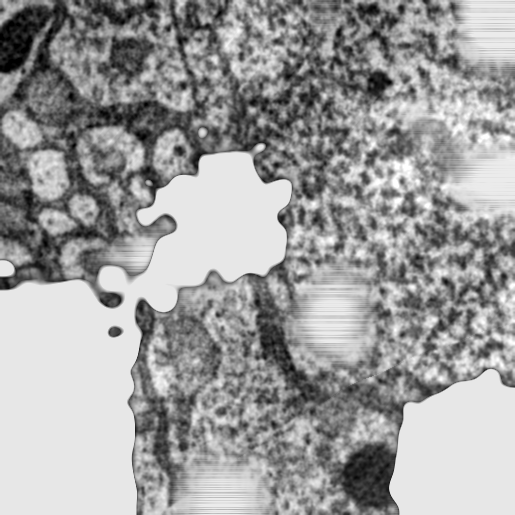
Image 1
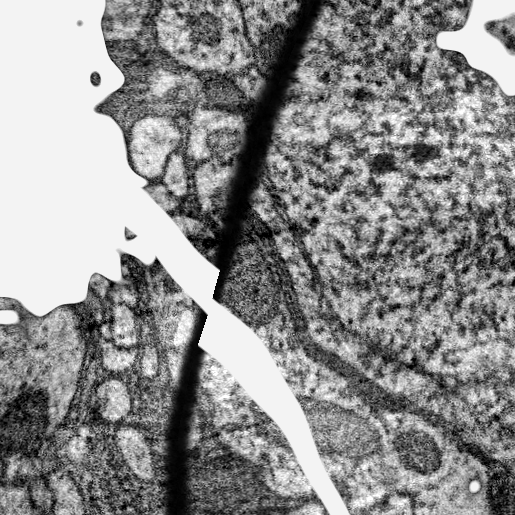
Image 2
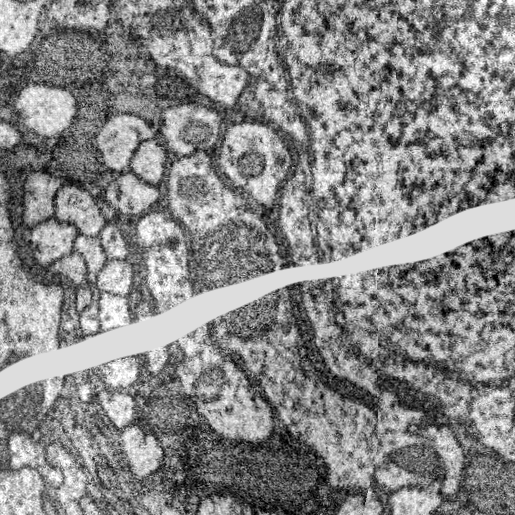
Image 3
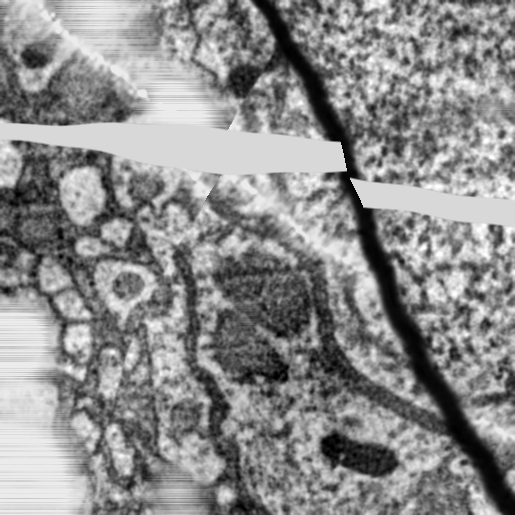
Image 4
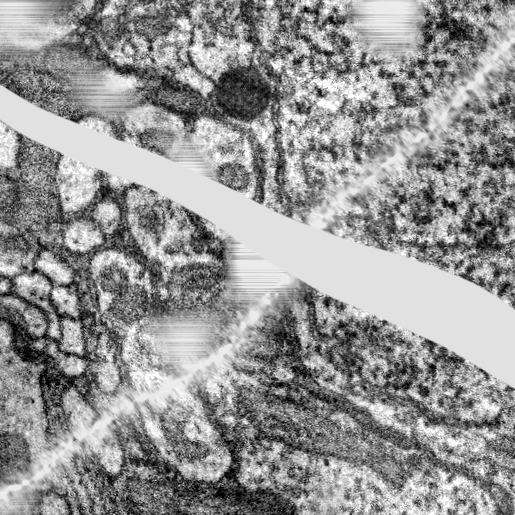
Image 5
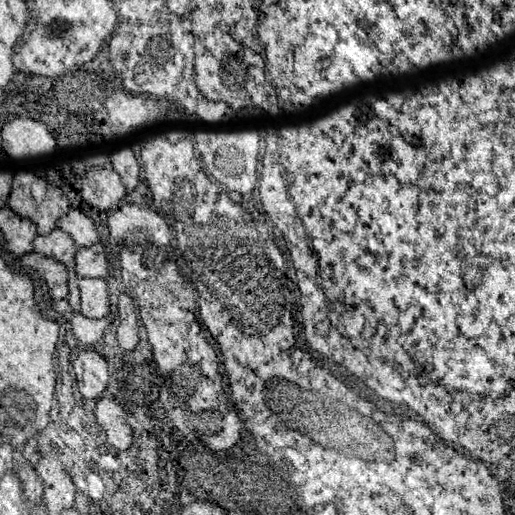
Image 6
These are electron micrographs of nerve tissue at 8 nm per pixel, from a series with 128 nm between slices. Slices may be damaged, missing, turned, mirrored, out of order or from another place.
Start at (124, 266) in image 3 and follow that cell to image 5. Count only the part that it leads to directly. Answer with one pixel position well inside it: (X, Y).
(67, 301)

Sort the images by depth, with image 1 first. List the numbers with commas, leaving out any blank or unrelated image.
1, 4, 5, 6, 2, 3

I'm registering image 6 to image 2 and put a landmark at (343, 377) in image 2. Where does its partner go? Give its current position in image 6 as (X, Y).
(347, 378)

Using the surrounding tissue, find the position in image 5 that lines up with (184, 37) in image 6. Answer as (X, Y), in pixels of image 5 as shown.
(180, 9)

